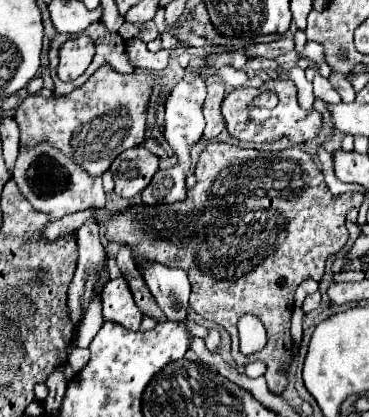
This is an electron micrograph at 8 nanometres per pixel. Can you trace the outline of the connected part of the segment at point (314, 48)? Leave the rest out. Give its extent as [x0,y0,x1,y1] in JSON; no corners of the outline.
[302,41,326,61]

